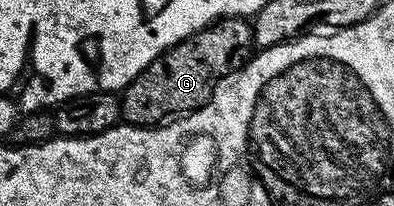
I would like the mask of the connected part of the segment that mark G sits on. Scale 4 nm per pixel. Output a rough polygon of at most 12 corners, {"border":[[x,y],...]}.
{"border":[[220,17],[121,93],[122,120],[158,127],[200,109],[247,64],[248,18]]}

